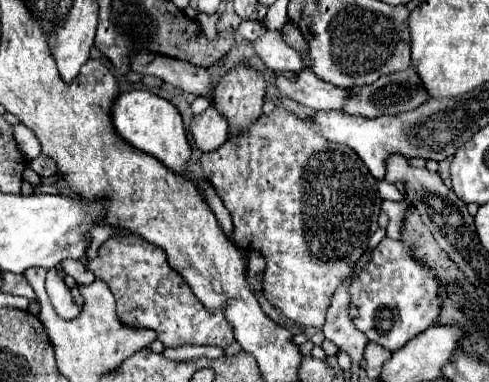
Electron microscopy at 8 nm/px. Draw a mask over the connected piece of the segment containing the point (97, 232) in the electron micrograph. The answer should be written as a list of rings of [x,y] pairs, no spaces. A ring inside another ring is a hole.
[[[98,224],[98,226],[92,228],[92,240],[87,249],[88,260],[92,260],[92,258],[96,256],[100,244],[102,244],[110,234],[114,234],[114,232],[116,232],[116,228],[106,226],[106,224]]]

